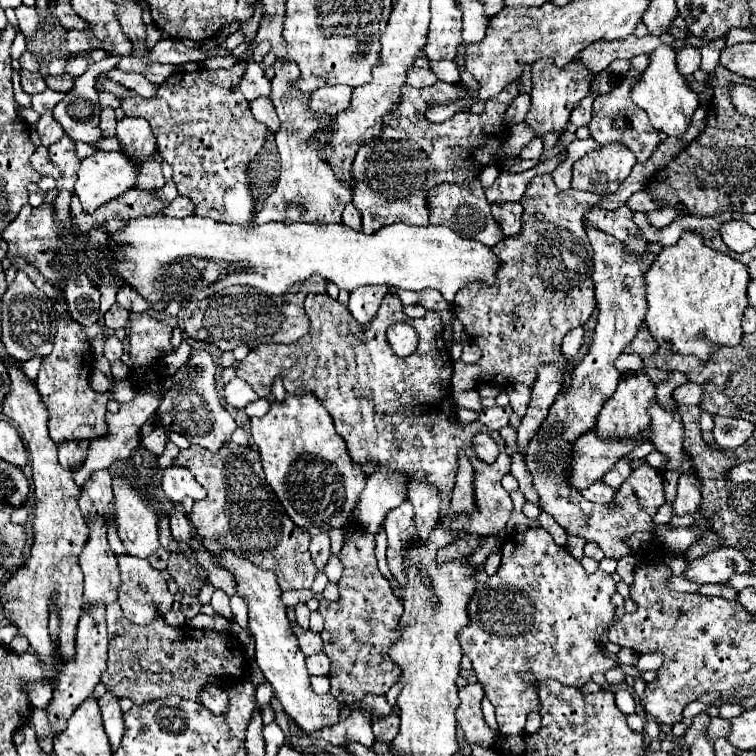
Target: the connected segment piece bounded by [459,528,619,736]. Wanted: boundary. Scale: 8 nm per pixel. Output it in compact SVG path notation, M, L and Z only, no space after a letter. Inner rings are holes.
M529 528L529 530L525 530L525 532L515 532L515 542L507 540L507 542L503 544L503 548L501 548L501 556L503 556L503 558L501 558L499 570L489 578L487 584L479 584L477 590L475 590L475 594L471 596L471 602L469 602L471 622L469 622L467 628L463 628L463 630L459 632L459 642L461 642L461 648L463 648L463 652L465 652L465 656L469 656L471 664L473 664L473 668L475 668L475 672L477 672L477 682L485 688L485 696L489 698L489 702L491 702L495 708L499 732L505 734L505 736L519 736L519 734L523 732L523 728L525 728L527 714L529 714L529 712L539 712L539 710L541 710L541 700L539 700L539 696L537 696L537 684L539 684L539 682L551 678L551 680L557 680L557 682L561 682L561 684L581 688L585 682L591 680L593 674L605 674L607 670L619 666L615 660L607 658L607 656L603 654L601 646L599 646L601 636L609 630L611 620L613 620L613 614L615 614L615 608L613 608L613 604L611 604L611 596L613 596L613 592L615 592L615 580L613 580L609 574L605 574L603 570L597 570L595 574L585 572L583 566L581 566L565 548L561 548L561 546L557 546L557 544L553 542L551 534L549 534L545 528ZM523 672L531 672L531 674L535 676L535 682L527 686L525 680L523 680L523 676L521 676Z

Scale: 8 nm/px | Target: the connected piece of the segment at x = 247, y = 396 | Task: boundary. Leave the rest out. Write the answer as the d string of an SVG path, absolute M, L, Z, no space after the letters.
M233 378L225 388L223 388L223 398L229 406L235 408L245 408L249 402L255 402L259 396L253 392L253 388L241 380L241 378Z

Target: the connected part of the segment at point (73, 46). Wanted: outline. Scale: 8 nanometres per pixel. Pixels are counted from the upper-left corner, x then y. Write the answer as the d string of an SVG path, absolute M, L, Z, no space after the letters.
M69 32L67 34L67 54L75 54L75 52L83 52L83 50L91 50L91 46L87 44L89 36L79 34L79 32Z

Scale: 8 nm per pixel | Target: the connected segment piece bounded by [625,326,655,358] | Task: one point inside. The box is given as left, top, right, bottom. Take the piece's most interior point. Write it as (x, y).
(644, 345)

